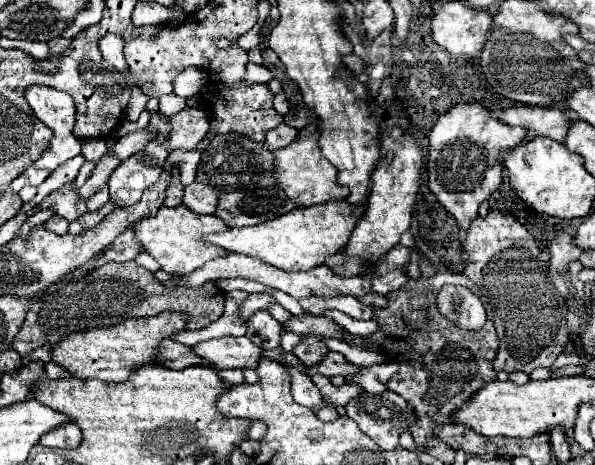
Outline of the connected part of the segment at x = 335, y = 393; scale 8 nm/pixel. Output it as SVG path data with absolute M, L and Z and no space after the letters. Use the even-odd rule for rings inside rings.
M320 374L312 376L312 382L320 388L320 394L324 396L324 400L330 402L330 404L334 404L334 406L344 406L350 398L354 398L360 392L358 386L348 386L348 384L344 384L344 386L332 386L330 380L324 378L324 376L320 376Z

